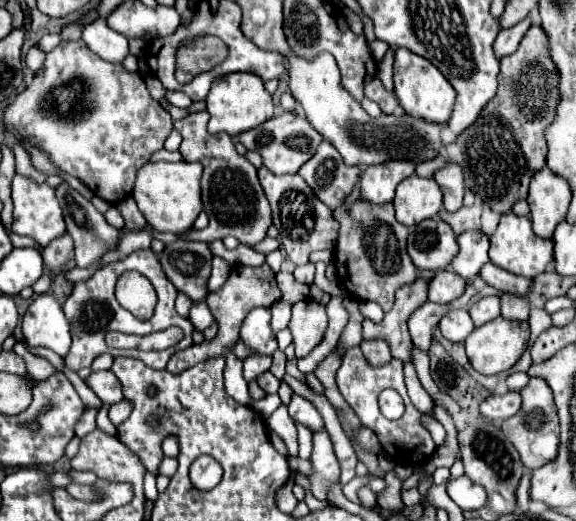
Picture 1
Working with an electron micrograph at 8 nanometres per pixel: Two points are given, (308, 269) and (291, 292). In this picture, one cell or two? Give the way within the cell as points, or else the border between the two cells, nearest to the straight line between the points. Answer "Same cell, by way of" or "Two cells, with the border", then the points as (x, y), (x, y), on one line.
Two cells, with the border (293, 273), (294, 277), (298, 281), (301, 281), (302, 283), (307, 283), (310, 286)

